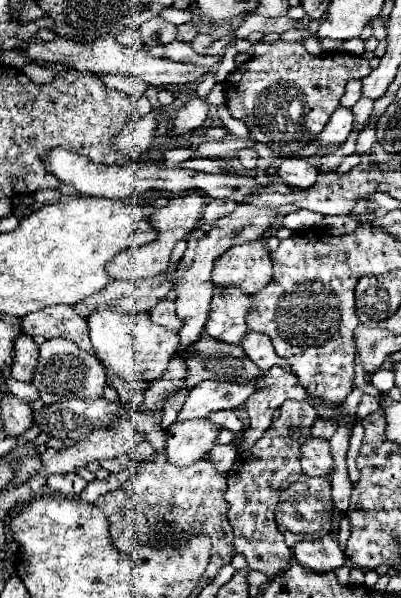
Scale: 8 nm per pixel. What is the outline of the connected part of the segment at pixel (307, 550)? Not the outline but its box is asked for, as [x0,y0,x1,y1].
[294,534,344,572]

